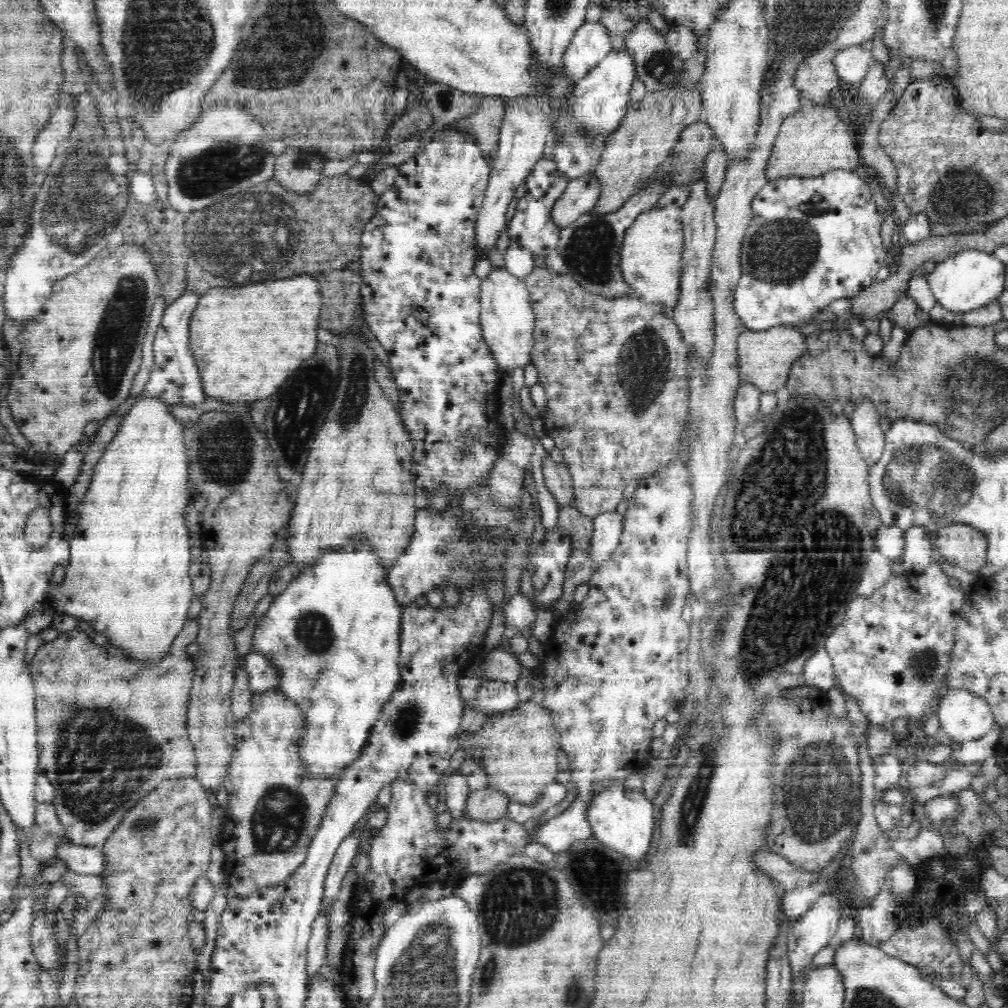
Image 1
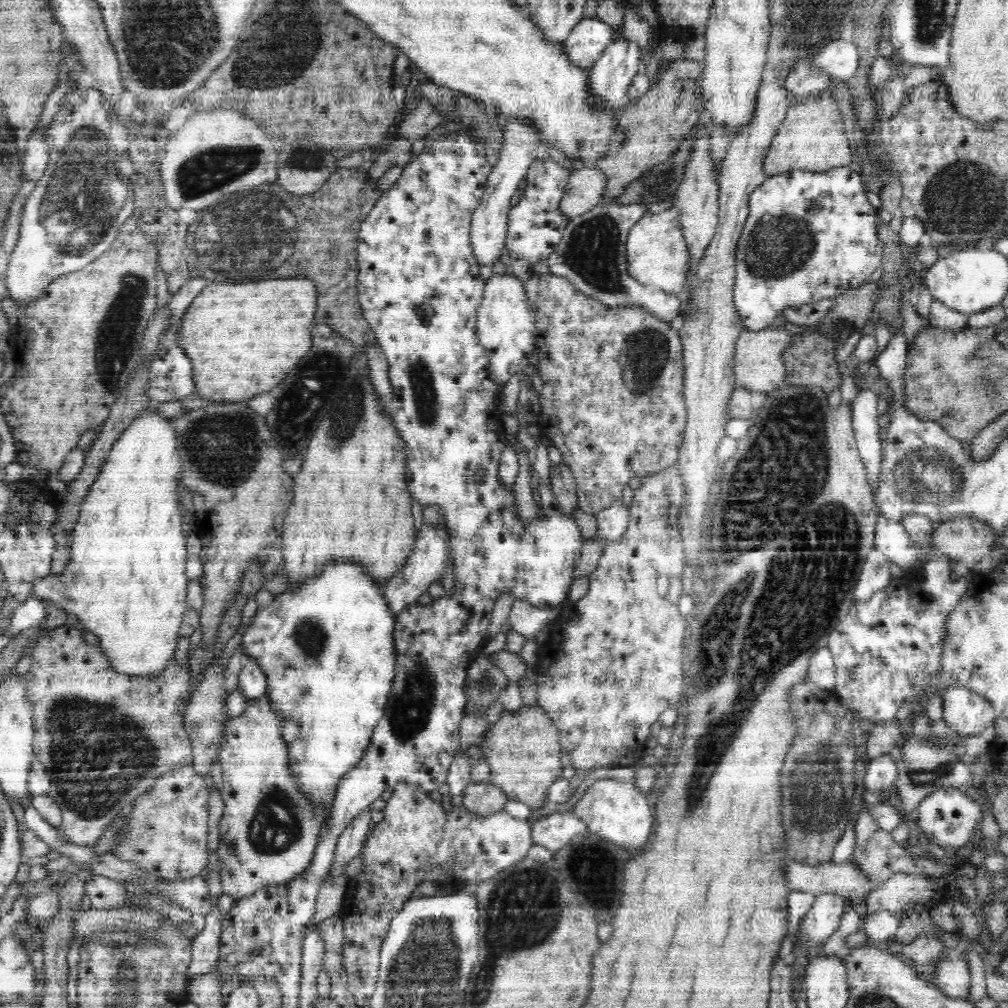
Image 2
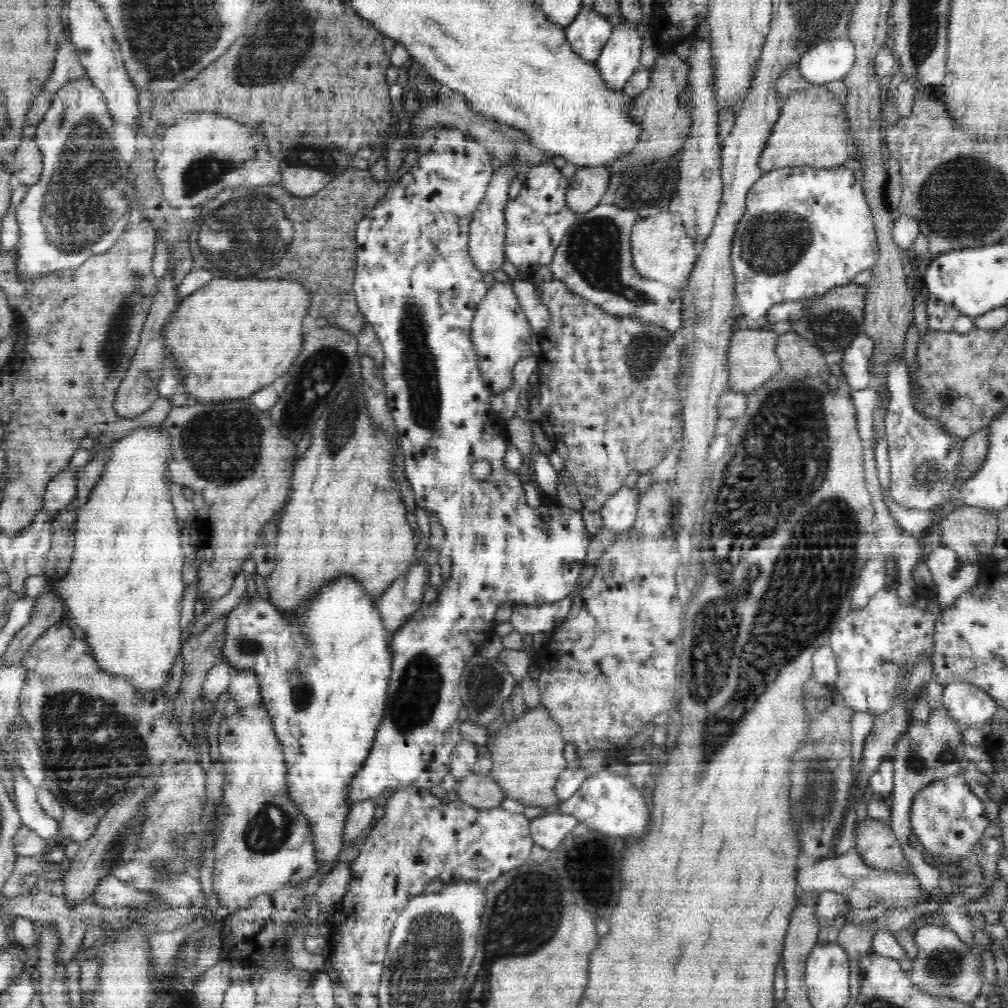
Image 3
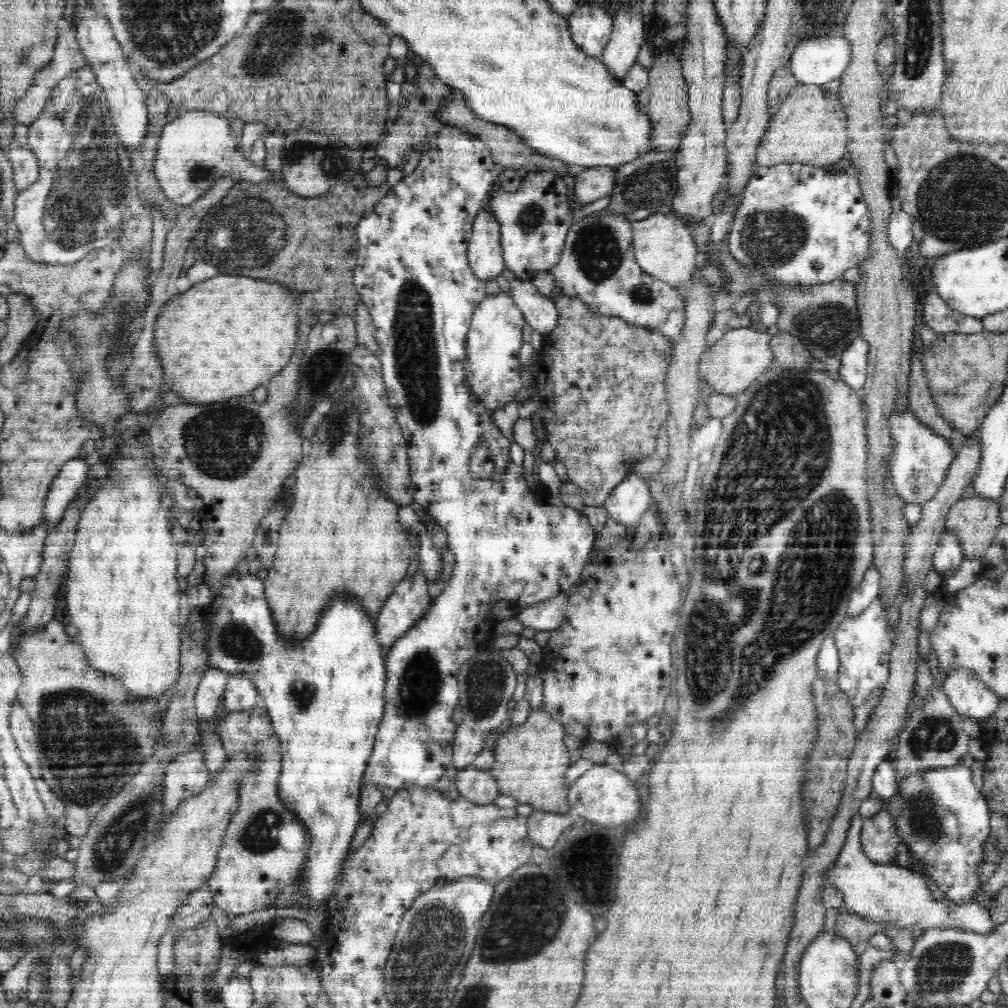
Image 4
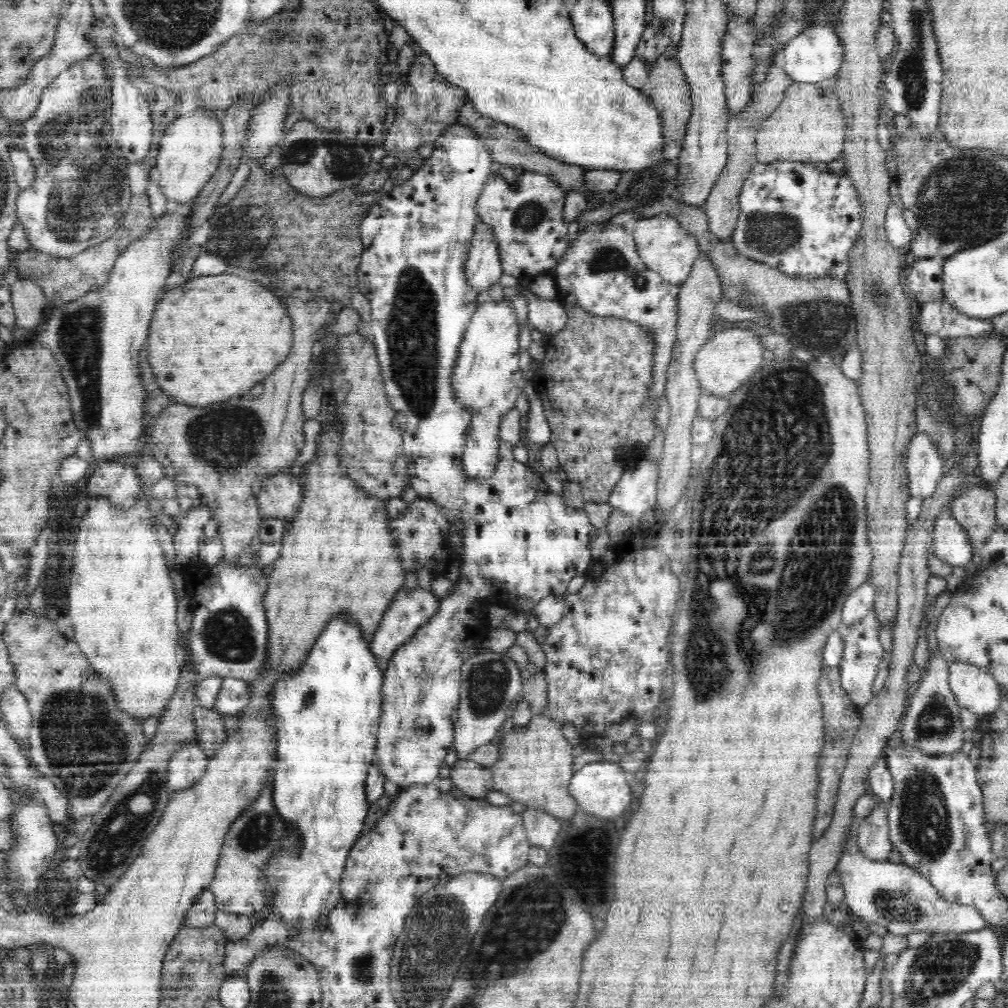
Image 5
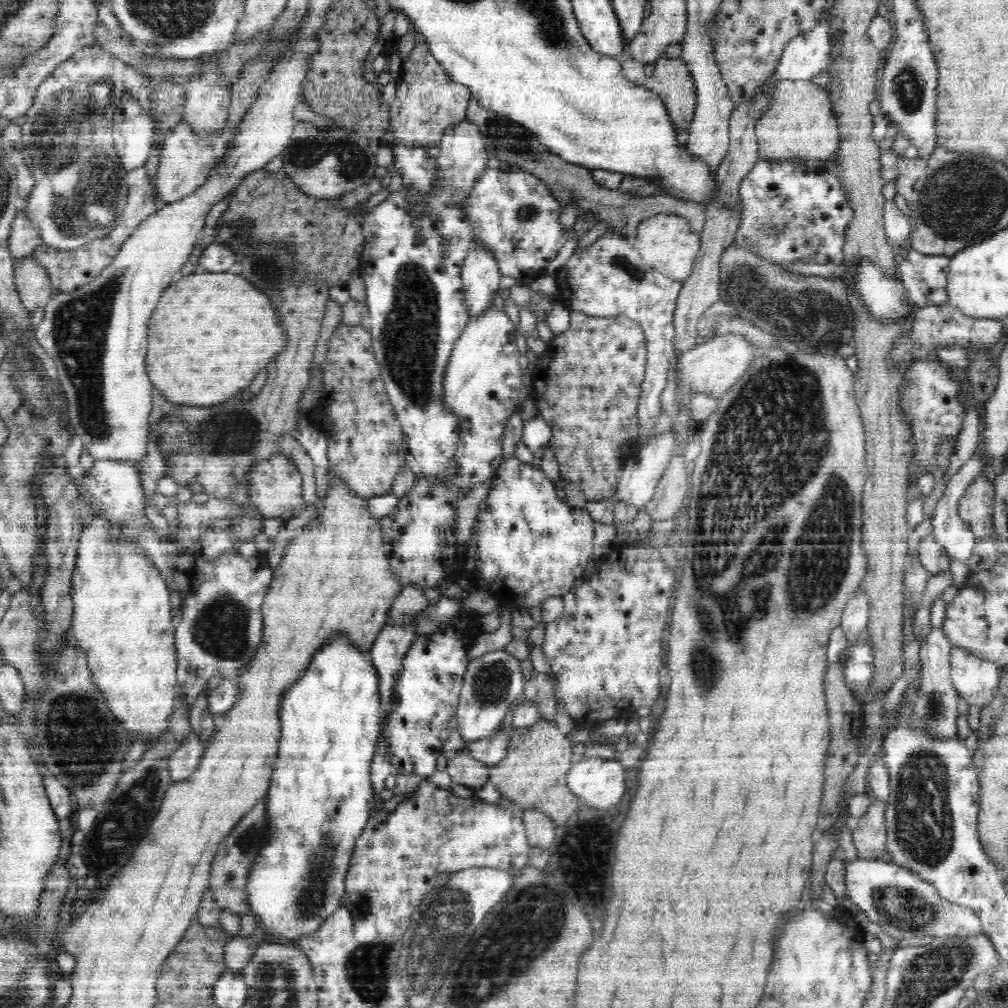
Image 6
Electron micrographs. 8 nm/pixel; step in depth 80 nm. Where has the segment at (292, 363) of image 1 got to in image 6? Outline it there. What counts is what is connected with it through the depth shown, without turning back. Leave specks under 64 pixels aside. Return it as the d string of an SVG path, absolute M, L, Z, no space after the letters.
M236 260L226 272L193 272L184 276L161 294L156 312L150 318L145 370L155 391L175 406L207 407L232 398L250 386L256 374L260 374L286 346L287 336L278 322L275 308L270 306L270 298L242 276L236 276L241 272L240 260Z

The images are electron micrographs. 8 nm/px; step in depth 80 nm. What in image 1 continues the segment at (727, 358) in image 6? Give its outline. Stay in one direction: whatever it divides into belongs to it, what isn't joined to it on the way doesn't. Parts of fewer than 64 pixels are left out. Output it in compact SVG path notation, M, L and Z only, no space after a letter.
M778 326L769 330L744 332L737 341L737 355L739 357L740 384L754 385L762 392L776 392L785 386L792 363L800 358L805 349L803 344L807 337L793 327Z

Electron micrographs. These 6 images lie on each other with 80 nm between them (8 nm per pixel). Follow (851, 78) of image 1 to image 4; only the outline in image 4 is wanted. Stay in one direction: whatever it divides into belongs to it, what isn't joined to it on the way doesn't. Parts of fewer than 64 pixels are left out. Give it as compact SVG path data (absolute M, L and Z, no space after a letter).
M844 36L800 40L792 52L788 69L804 84L822 85L840 79L850 64L852 47Z

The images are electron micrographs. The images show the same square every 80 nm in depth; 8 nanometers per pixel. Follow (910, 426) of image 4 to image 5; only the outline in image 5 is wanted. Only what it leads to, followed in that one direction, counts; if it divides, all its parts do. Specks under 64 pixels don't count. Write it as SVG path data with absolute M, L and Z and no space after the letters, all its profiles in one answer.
M914 434L913 442L906 450L909 496L922 499L930 497L942 477L943 465L944 458L930 436Z

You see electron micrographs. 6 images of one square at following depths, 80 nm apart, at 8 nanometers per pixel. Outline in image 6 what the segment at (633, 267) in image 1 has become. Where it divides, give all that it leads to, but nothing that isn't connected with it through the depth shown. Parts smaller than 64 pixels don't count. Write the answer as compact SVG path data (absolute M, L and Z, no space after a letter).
M660 213L643 220L638 226L635 237L632 239L633 247L640 253L644 264L651 266L670 280L685 281L691 274L694 263L701 247L701 237L690 226L688 219L678 214Z

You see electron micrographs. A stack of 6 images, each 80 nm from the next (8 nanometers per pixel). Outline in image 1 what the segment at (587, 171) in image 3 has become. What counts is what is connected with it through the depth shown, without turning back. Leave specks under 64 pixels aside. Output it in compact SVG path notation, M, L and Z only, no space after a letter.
M594 172L570 180L562 196L554 203L552 217L562 229L590 212L600 194L600 185Z

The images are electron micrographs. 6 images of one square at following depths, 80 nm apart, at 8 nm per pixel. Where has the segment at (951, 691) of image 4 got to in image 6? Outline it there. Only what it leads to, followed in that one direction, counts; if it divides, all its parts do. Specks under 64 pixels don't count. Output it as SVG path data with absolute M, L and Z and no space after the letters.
M954 646L950 650L950 678L954 688L970 706L986 706L994 700L1000 669L988 658L977 658L972 650Z

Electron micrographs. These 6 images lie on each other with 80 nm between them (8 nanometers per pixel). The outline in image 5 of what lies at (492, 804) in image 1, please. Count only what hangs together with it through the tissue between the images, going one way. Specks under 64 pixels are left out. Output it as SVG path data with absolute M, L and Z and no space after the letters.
M458 759L450 773L453 785L458 787L464 796L486 800L488 793L493 790L491 770L478 765L472 759Z

